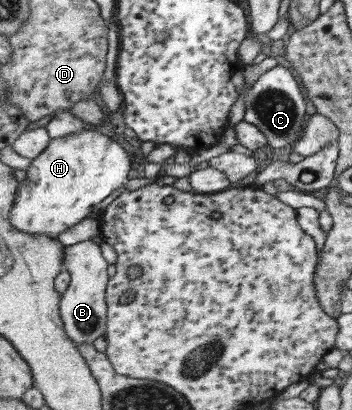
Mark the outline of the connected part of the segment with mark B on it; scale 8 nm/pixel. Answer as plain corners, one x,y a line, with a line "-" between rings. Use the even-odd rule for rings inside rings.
85,240
63,247
63,269
69,272
69,283
60,294
59,317
67,337
76,345
93,343
97,337
103,337
107,321
104,289
109,277
106,268
108,263
103,259
99,245

